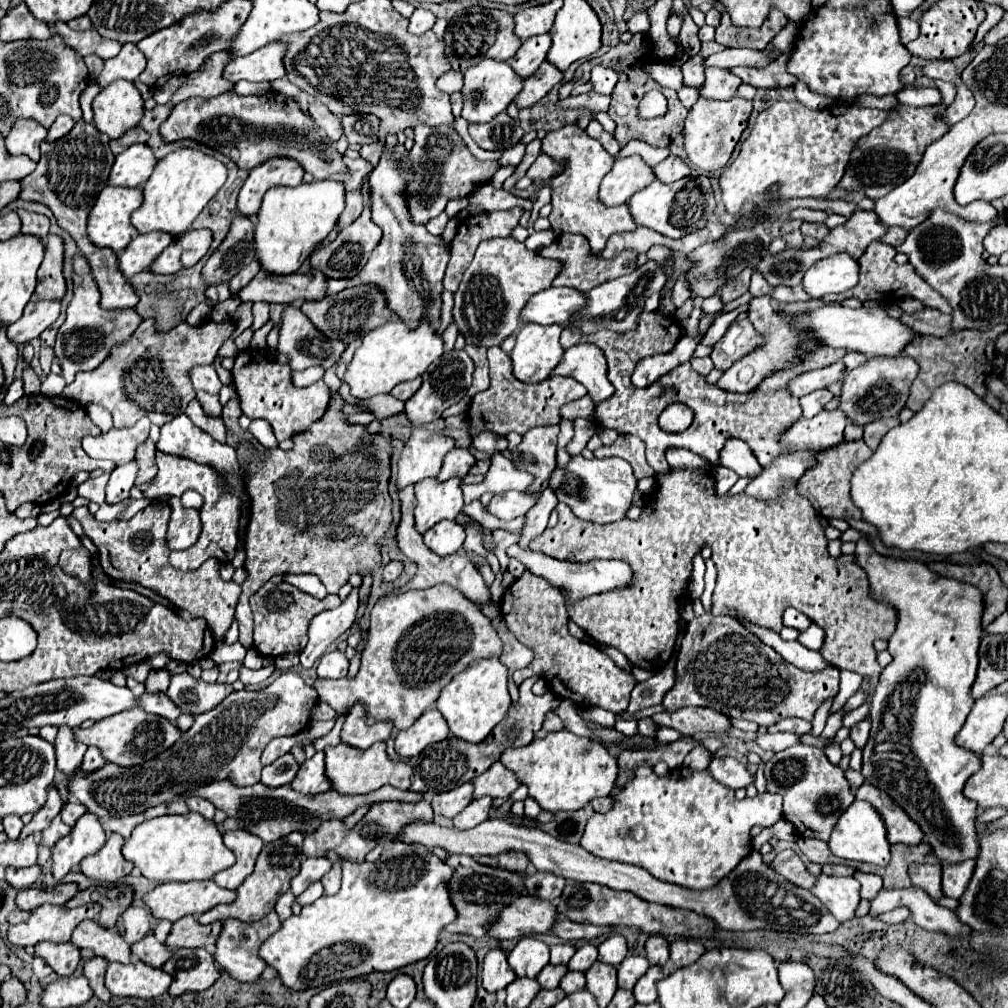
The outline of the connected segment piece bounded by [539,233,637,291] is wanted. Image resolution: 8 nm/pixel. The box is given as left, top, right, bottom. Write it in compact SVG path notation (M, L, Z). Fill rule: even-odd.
M561 233L549 247L545 247L539 253L543 257L563 261L563 271L553 281L553 285L567 285L567 287L575 287L575 289L581 289L581 291L591 291L595 285L601 285L601 283L607 283L607 281L627 275L631 271L635 271L635 267L637 267L637 255L631 253L631 251L623 251L621 255L617 255L613 259L589 257L589 241L583 235L577 235L577 233Z

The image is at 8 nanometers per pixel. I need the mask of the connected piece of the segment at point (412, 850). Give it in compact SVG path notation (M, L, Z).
M395 841L393 845L389 845L389 847L381 853L381 857L379 857L375 863L367 863L367 861L363 861L363 863L353 863L353 861L347 861L347 859L343 859L343 857L338 856L333 851L328 851L325 857L331 862L339 861L341 867L343 867L343 885L341 885L339 893L333 895L333 897L323 895L323 897L317 899L315 903L305 905L299 915L291 915L287 921L283 921L283 923L281 923L281 929L275 931L275 933L263 943L263 947L261 947L261 957L267 961L267 965L275 967L277 973L279 973L279 977L281 977L281 981L283 981L283 985L287 985L287 987L291 987L291 989L295 989L295 991L309 989L309 987L321 987L321 985L327 985L327 983L333 983L333 981L341 981L341 979L355 979L355 977L359 977L359 975L367 975L367 973L373 973L373 971L395 971L395 969L401 969L401 967L405 967L405 965L409 965L409 963L415 963L415 961L419 961L419 959L425 959L425 957L429 957L429 955L435 951L437 941L439 941L439 933L441 933L449 923L453 923L453 921L457 919L457 909L455 909L453 903L451 903L451 887L449 887L449 881L451 881L455 869L449 867L445 861L441 861L441 859L435 857L435 855L417 857L417 845L413 845L413 843Z

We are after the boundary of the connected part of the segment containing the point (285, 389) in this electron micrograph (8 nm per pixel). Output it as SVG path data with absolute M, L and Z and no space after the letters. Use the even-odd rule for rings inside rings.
M247 349L245 353L239 353L235 357L235 367L231 369L241 411L251 419L267 419L275 431L277 441L285 441L307 431L311 423L321 419L327 411L331 399L329 387L323 379L309 387L295 387L291 381L292 369L289 364L281 364L255 351L257 349Z

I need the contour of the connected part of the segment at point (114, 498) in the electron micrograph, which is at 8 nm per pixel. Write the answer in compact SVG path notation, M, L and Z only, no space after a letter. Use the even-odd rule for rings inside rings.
M127 461L127 463L121 463L113 469L111 473L111 479L107 483L107 503L119 503L123 499L129 497L129 491L135 483L135 477L137 477L137 461Z

